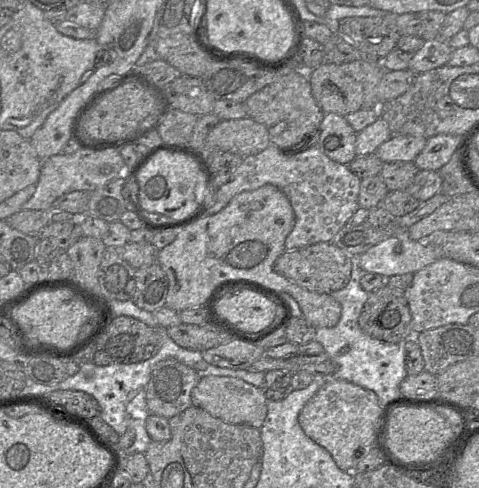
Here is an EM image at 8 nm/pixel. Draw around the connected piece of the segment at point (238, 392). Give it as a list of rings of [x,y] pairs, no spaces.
[[[227,376],[202,377],[191,392],[192,405],[208,412],[227,424],[251,426],[260,429],[267,414],[267,399],[264,389],[245,381]]]

